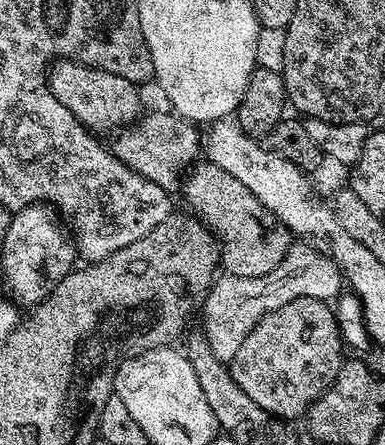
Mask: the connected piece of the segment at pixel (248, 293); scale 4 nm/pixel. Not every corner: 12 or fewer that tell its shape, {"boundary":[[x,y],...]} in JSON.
{"boundary":[[301,244],[263,276],[218,277],[203,333],[226,364],[296,298],[333,300],[341,269]]}

